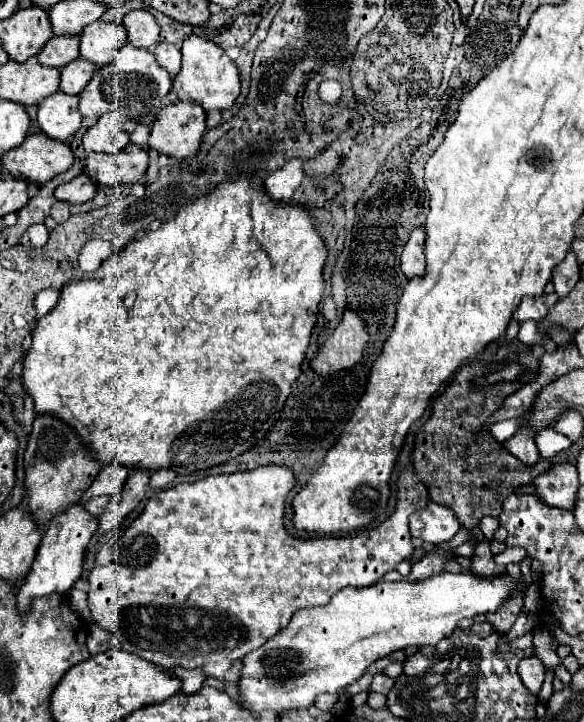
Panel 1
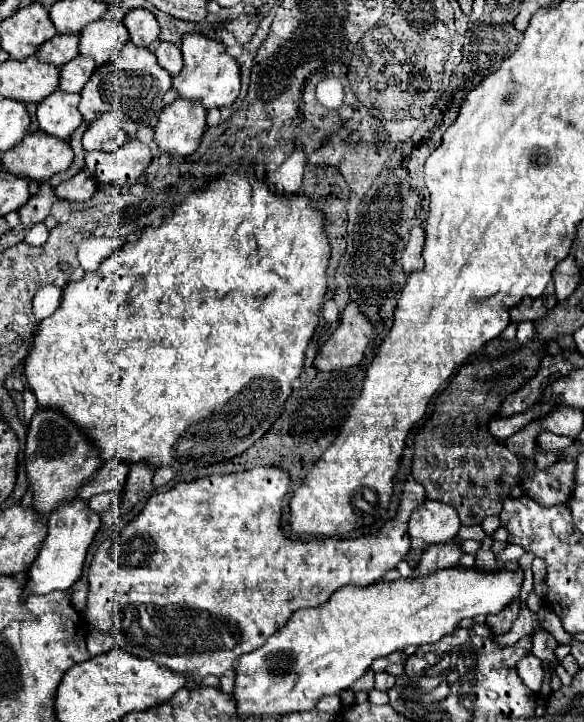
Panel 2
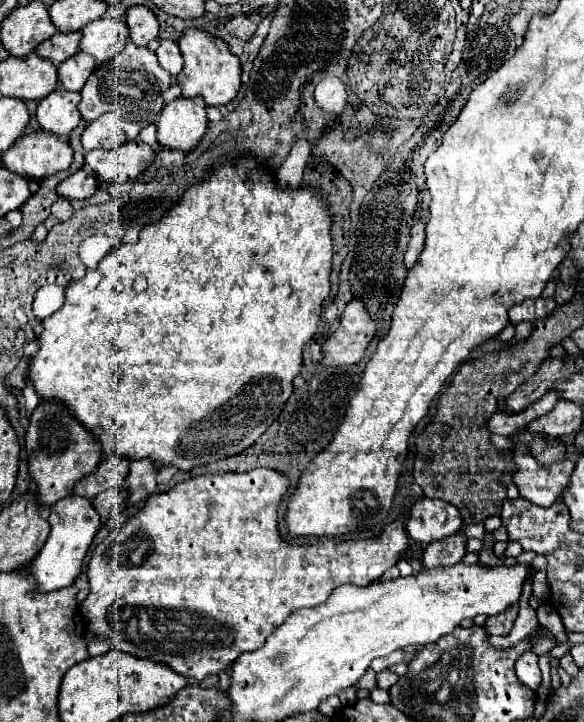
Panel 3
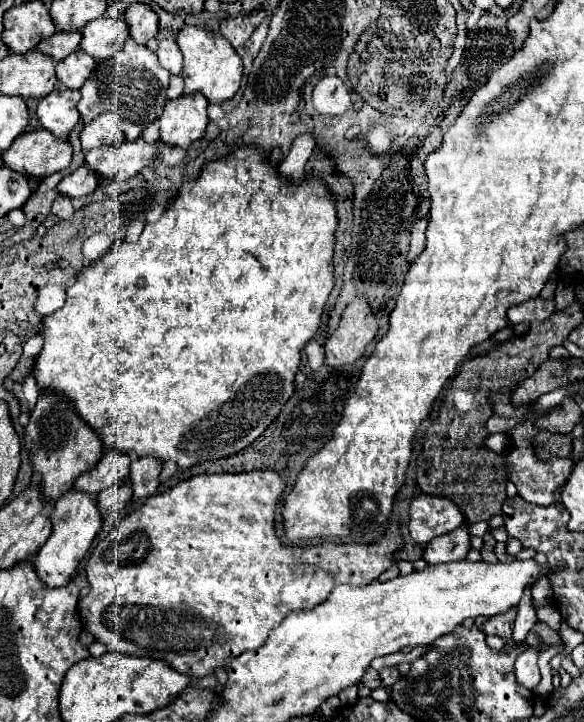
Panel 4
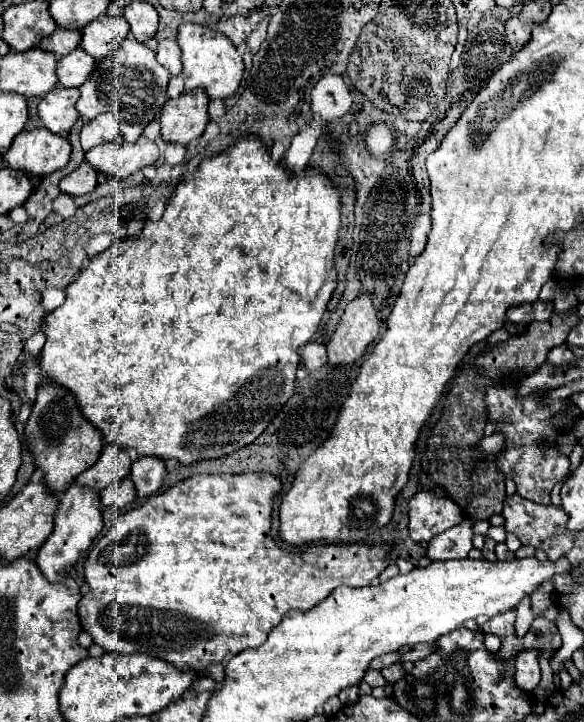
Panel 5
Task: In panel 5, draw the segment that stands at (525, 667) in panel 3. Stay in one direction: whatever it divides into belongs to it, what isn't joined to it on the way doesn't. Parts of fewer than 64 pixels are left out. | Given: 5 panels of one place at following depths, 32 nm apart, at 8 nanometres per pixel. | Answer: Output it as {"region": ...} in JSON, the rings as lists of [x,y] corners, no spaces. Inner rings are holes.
{"region":[[[524,650],[516,656],[516,684],[522,690],[532,692],[540,682],[540,666],[538,666],[538,650]]]}

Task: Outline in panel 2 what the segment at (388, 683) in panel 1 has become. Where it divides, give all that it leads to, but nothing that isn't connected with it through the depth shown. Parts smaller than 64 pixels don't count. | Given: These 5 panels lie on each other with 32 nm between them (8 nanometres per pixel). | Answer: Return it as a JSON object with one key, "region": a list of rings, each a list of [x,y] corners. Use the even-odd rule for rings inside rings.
{"region":[[[380,672],[380,674],[376,674],[376,678],[374,678],[374,690],[382,690],[382,692],[388,692],[392,686],[394,686],[394,676],[390,676],[390,674],[386,674],[386,672]]]}

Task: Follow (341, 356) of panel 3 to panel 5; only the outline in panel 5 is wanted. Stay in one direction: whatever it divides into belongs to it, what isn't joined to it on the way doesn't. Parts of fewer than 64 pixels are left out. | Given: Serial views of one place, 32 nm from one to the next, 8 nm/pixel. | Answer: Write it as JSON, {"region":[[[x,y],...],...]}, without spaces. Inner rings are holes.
{"region":[[[368,294],[356,296],[344,310],[336,332],[326,344],[328,364],[352,364],[356,362],[366,346],[378,336],[380,324],[372,300]]]}

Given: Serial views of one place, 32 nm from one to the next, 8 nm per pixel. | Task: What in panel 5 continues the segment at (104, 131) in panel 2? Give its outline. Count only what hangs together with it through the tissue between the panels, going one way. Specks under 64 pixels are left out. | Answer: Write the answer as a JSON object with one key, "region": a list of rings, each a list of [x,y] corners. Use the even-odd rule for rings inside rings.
{"region":[[[100,114],[92,122],[84,124],[84,128],[80,132],[80,144],[82,144],[84,152],[98,144],[116,142],[118,138],[122,138],[122,132],[120,132],[120,122],[114,114]]]}

